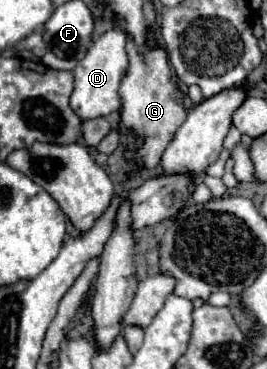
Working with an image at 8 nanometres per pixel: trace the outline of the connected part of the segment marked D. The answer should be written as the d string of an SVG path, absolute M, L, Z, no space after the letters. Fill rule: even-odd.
M111 29L103 33L87 51L87 55L79 61L75 75L75 91L71 95L71 109L81 117L81 121L95 119L95 117L107 117L113 111L119 111L119 83L127 69L127 51L125 51L125 35L117 29Z

